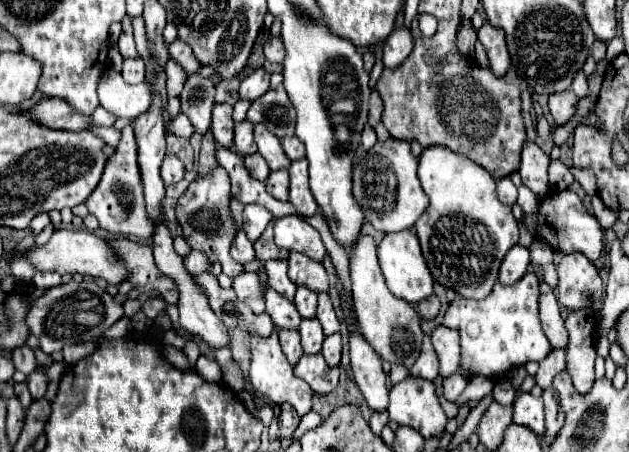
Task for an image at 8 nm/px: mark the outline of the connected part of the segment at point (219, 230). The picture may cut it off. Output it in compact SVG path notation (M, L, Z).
M217 167L211 173L197 177L189 185L189 189L185 191L185 195L179 199L177 219L179 219L179 225L183 229L183 237L185 237L185 241L189 243L191 249L197 249L197 251L205 253L211 263L221 263L225 271L229 269L229 277L237 277L245 269L243 269L241 263L237 263L229 255L233 237L237 235L237 227L235 227L233 215L229 211L229 201L231 201L229 175L227 175L225 169Z

